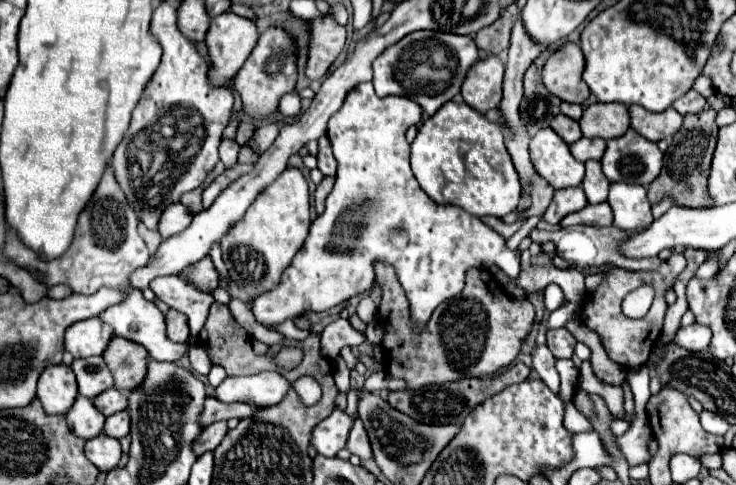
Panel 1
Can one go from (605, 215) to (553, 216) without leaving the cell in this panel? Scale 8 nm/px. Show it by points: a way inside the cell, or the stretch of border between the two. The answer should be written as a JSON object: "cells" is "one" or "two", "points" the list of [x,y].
{"cells":"two","points":[[559,224],[566,216],[569,216],[574,212],[579,212],[580,210],[582,210],[582,208],[585,208],[589,203]]}

